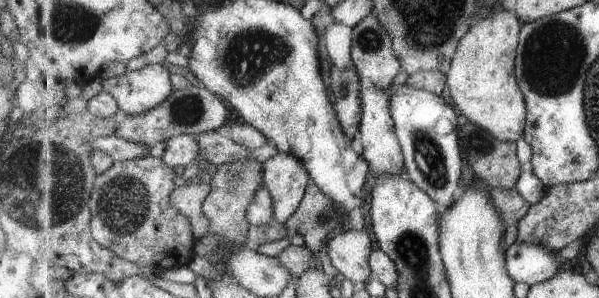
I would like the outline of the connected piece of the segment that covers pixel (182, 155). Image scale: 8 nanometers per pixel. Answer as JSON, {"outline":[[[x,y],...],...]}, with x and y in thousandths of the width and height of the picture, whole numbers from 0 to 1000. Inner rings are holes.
{"outline":[[[295,453],[285,460],[275,490],[270,523],[285,564],[317,557],[319,550],[342,550],[337,497],[329,453]]]}

